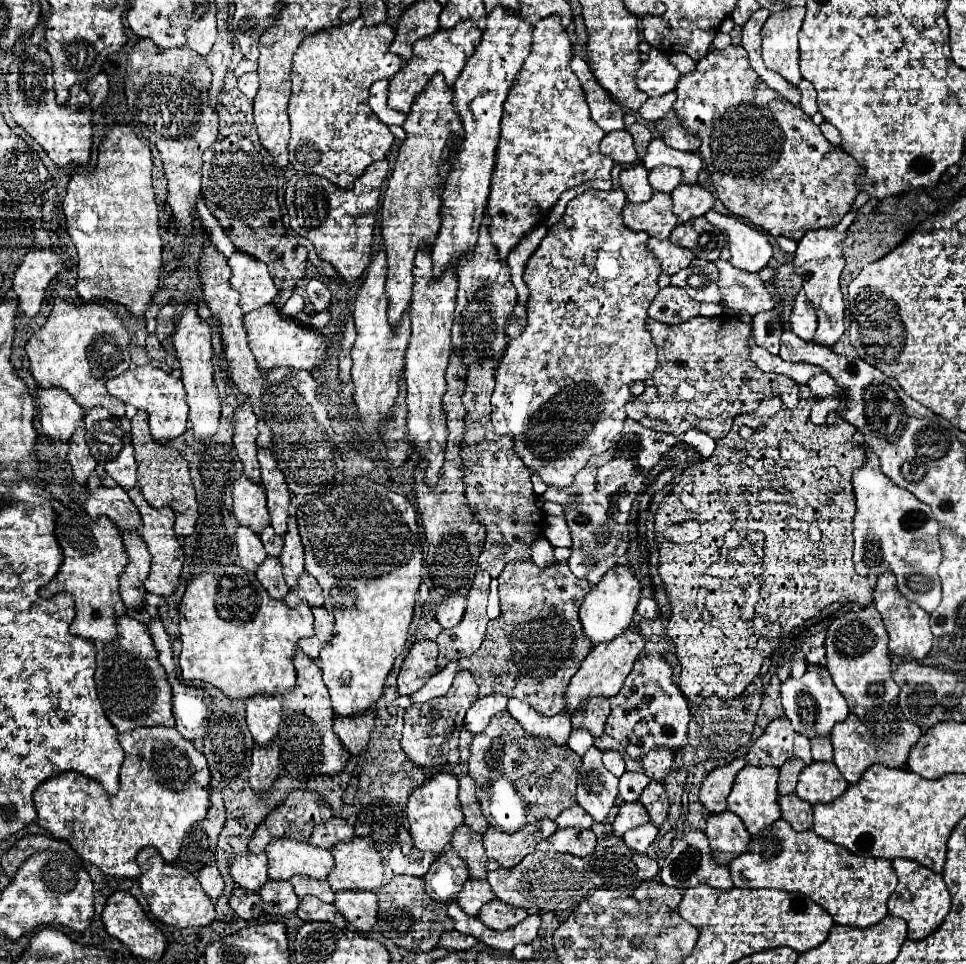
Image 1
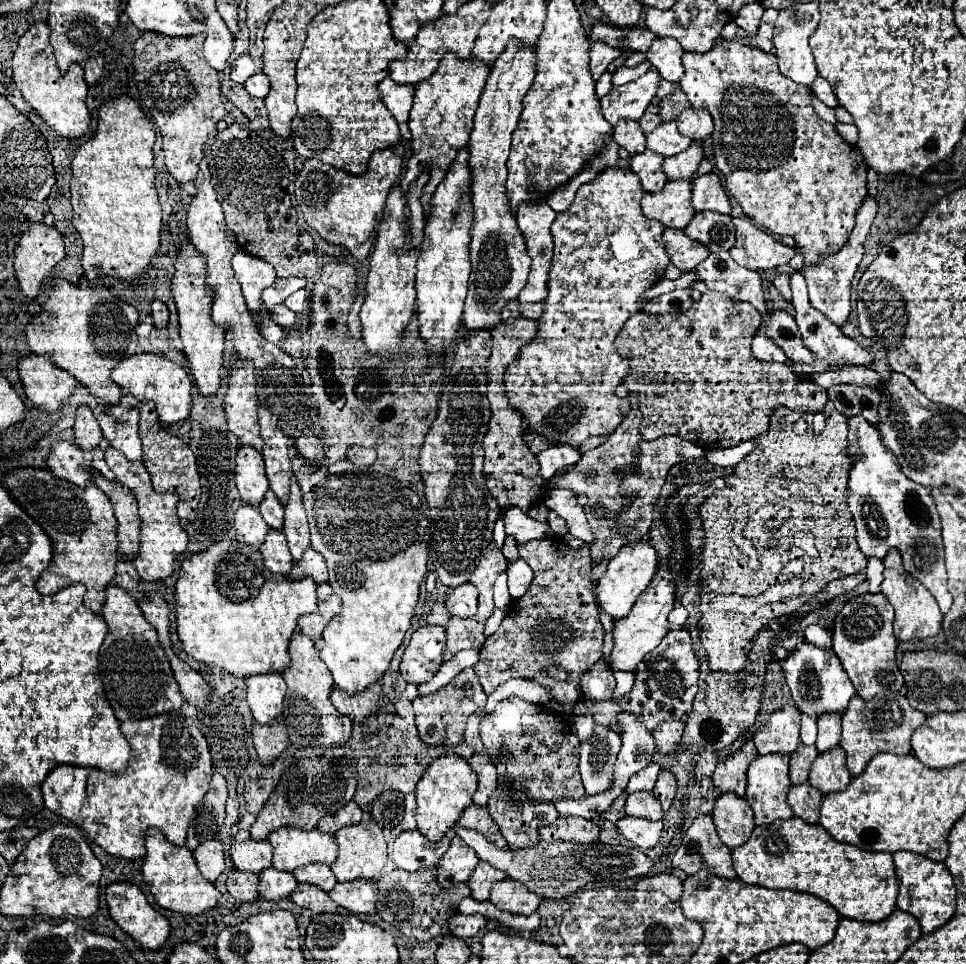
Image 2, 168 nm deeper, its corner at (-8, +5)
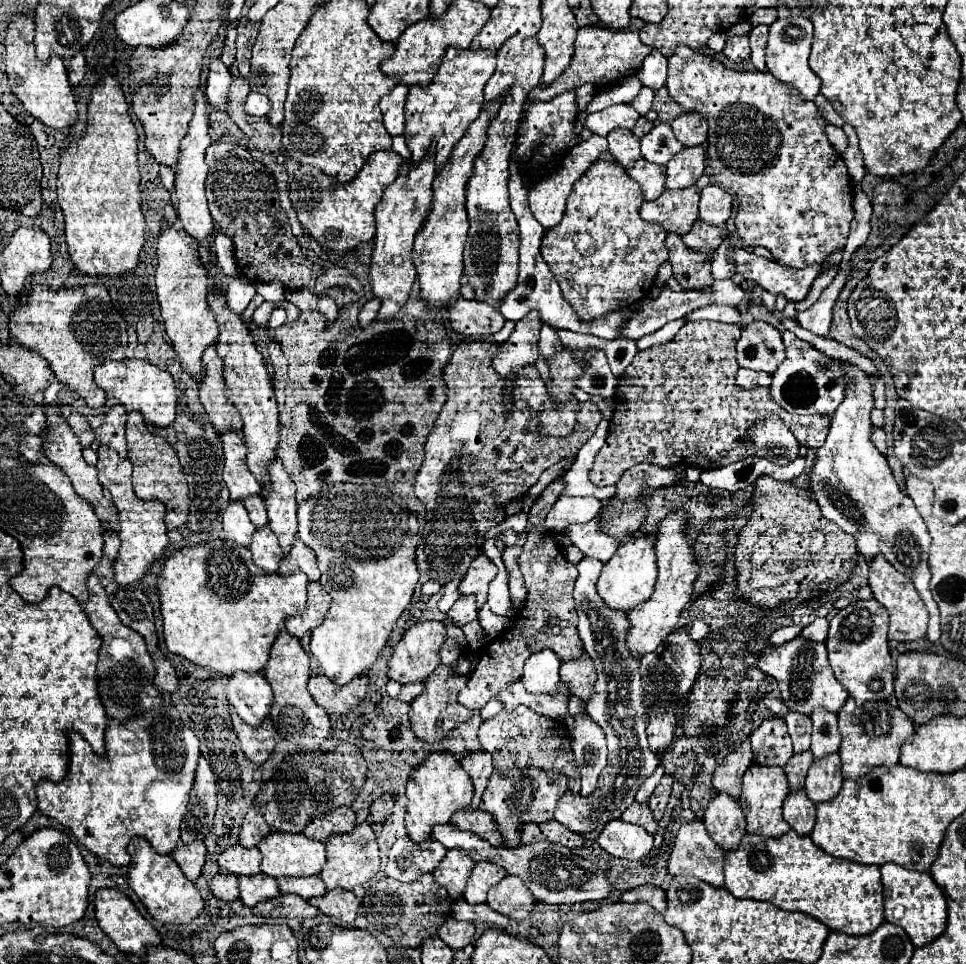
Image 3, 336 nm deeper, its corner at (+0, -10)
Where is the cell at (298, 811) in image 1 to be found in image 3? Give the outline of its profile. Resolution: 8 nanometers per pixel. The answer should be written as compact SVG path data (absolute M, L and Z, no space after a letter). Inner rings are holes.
M356 745L334 749L318 747L316 751L292 747L284 749L284 753L288 757L280 761L274 775L264 783L244 817L240 829L240 843L244 847L256 847L260 839L272 831L302 833L310 819L324 817L336 807L352 805L366 781L366 761Z

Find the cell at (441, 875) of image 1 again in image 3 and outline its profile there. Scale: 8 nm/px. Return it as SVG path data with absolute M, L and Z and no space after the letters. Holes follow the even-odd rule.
M450 849L442 863L434 869L434 879L442 887L446 887L448 895L458 899L464 893L466 881L470 877L470 871L474 867L474 861L468 857L462 849Z

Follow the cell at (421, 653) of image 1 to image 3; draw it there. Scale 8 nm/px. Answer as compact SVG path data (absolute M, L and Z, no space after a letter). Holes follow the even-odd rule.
M418 621L410 629L402 633L402 639L396 643L394 653L388 661L388 671L386 675L400 685L404 683L414 683L414 681L424 681L436 665L440 665L440 647L446 639L446 625L444 621Z

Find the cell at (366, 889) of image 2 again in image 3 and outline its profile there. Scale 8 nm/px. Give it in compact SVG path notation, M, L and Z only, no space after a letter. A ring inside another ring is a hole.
M330 889L322 897L316 897L310 901L314 907L318 907L324 915L338 917L344 923L352 923L358 915L360 901L352 891L346 889Z

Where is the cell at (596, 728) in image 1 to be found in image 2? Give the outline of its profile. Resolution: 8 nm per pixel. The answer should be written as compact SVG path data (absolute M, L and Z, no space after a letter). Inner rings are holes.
M600 660L584 674L584 680L580 680L580 688L584 698L592 702L606 702L612 700L616 680L614 674L608 668L604 668L604 662Z

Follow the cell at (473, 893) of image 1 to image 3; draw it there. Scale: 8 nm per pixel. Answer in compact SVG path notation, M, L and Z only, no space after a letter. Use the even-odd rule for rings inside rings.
M488 861L476 863L474 869L472 869L472 875L468 879L464 899L472 905L474 903L484 903L486 895L488 895L488 889L492 885L496 885L504 875L506 875L506 871L496 863L488 863Z

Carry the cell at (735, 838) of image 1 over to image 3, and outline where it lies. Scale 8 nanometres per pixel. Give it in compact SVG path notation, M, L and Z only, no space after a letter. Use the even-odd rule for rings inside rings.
M716 793L704 813L708 835L724 849L734 849L746 833L746 819L736 799L726 793Z

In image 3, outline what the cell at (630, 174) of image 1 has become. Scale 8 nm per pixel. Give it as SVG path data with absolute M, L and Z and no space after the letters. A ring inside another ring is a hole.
M638 159L628 175L642 187L644 199L652 201L666 189L666 167L660 169L656 163L648 163L646 159Z

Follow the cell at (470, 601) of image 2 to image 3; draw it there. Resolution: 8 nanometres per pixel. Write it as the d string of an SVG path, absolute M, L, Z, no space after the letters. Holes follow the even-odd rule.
M462 595L454 605L452 609L448 611L448 617L456 623L470 623L474 621L478 615L478 605L476 605L476 597L474 595Z

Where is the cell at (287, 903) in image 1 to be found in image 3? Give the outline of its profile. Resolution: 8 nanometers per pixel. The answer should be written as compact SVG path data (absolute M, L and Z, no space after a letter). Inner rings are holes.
M264 873L238 877L238 889L240 889L240 901L248 907L256 905L256 901L262 899L274 899L280 893L276 881Z

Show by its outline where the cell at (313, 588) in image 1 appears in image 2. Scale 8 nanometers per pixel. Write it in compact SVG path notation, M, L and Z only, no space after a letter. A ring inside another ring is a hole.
M306 548L304 550L304 556L300 560L300 564L294 564L292 566L292 572L290 572L290 580L302 580L302 578L312 578L316 584L326 584L328 582L328 570L326 570L326 562L324 558L312 550L312 548Z

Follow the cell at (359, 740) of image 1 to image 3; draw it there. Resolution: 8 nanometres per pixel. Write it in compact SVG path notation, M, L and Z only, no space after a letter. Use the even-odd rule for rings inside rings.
M322 673L312 675L310 681L308 681L308 689L310 689L314 701L322 709L326 709L330 715L332 713L346 713L352 707L356 707L364 699L366 687L368 687L366 675L360 675L360 677L352 679L348 685L342 685L342 687L336 687Z

